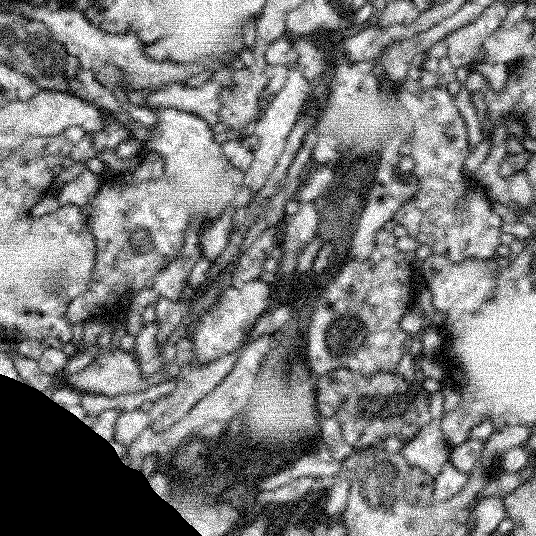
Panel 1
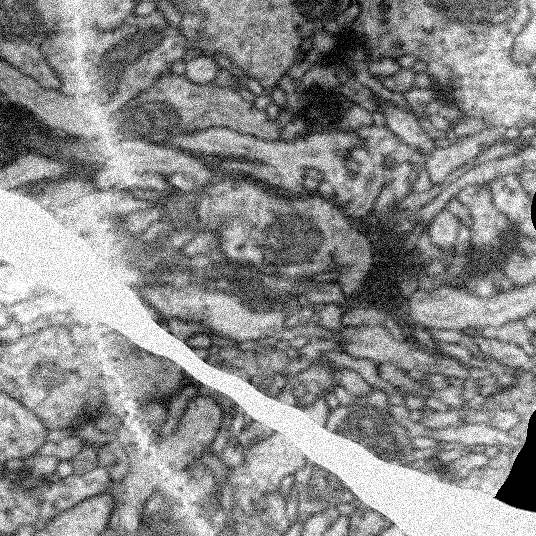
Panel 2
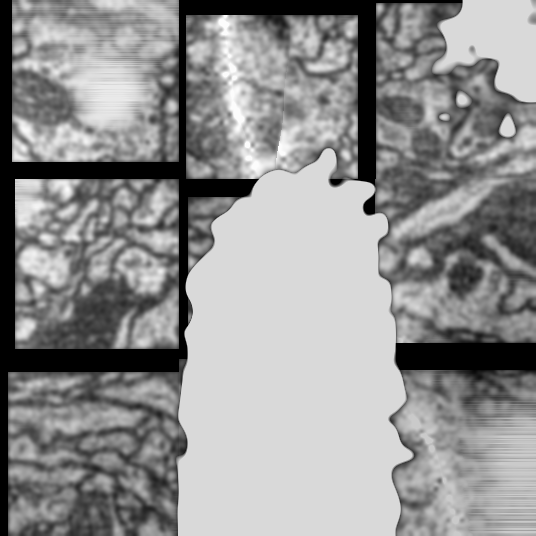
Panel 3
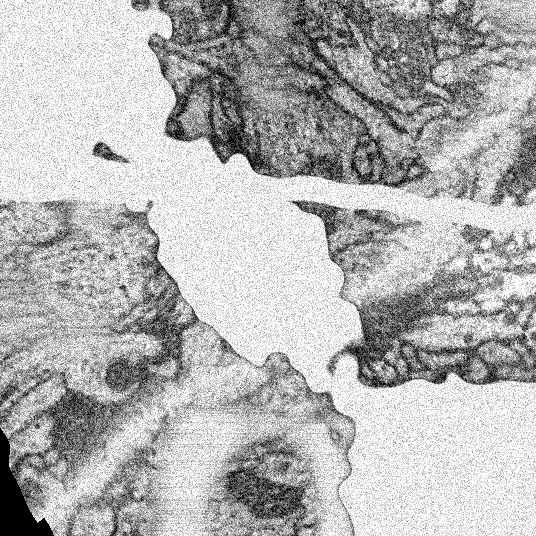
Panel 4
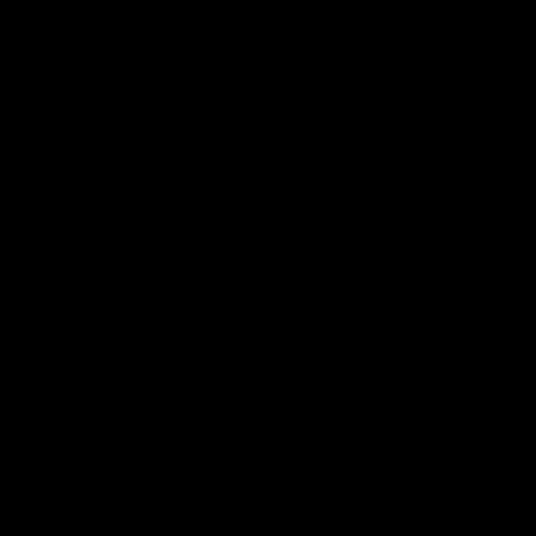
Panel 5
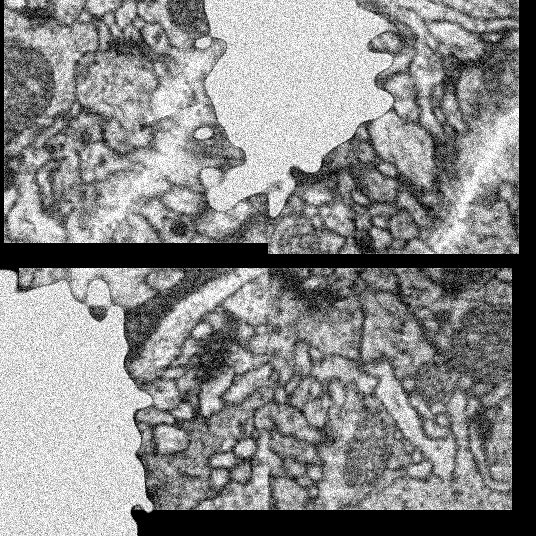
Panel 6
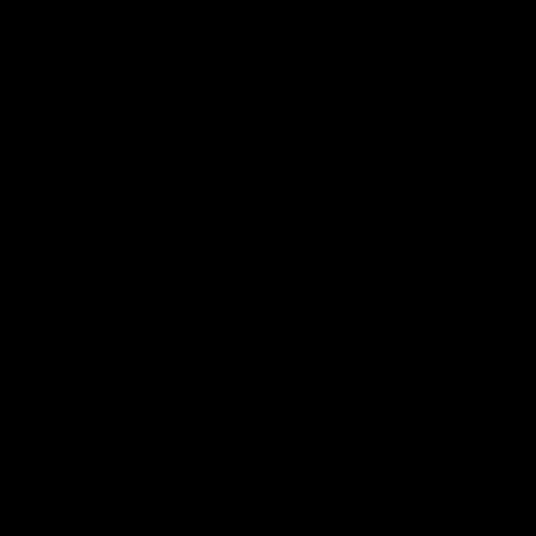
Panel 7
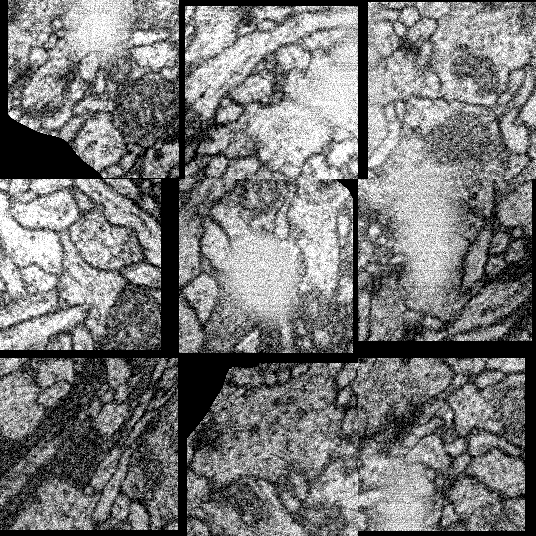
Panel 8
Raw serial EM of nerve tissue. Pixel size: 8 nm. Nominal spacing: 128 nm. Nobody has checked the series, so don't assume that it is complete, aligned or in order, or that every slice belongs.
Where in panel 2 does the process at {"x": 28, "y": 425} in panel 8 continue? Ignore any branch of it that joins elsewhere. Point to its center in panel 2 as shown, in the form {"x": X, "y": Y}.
{"x": 147, "y": 375}

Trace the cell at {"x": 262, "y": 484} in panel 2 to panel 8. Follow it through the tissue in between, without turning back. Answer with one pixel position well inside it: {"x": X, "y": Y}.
{"x": 287, "y": 136}

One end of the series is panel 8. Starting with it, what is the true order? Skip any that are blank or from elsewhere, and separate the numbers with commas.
8, 6, 4, 3, 2, 1

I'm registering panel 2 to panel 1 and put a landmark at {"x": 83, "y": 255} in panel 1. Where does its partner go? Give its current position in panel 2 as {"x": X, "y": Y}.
{"x": 8, "y": 410}

